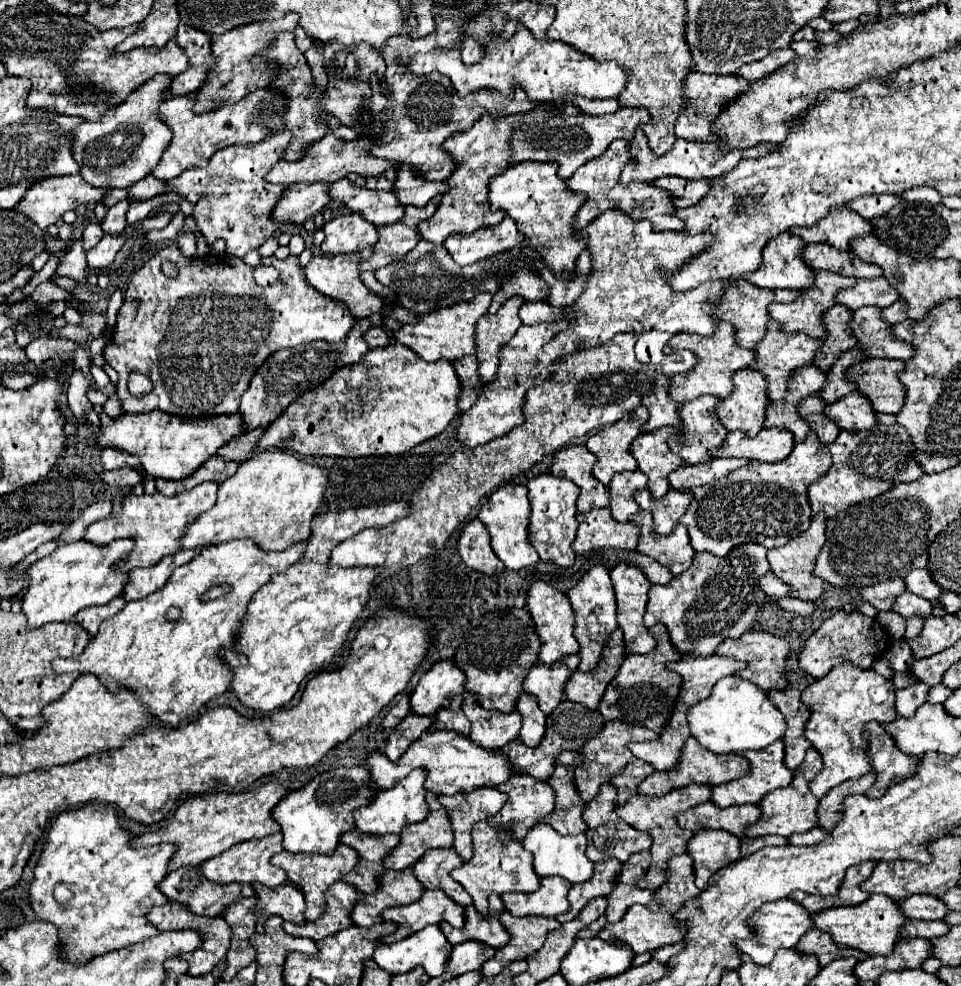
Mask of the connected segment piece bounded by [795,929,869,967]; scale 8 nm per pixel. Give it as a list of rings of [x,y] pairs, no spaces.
[[[813,929],[813,931],[807,931],[799,943],[795,945],[797,951],[801,953],[815,953],[819,957],[819,965],[825,967],[829,965],[831,961],[839,959],[839,957],[855,957],[859,961],[865,961],[869,955],[863,953],[863,951],[857,951],[857,949],[851,949],[851,947],[839,947],[837,943],[833,943],[833,937],[827,935],[825,931],[819,931],[819,929]]]

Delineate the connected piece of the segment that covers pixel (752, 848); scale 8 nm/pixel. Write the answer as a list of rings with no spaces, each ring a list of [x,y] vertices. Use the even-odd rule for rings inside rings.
[[[765,835],[765,837],[757,837],[757,839],[741,839],[741,853],[743,853],[743,857],[747,857],[767,845],[789,845],[789,839],[777,837],[777,835],[769,835],[769,837]]]

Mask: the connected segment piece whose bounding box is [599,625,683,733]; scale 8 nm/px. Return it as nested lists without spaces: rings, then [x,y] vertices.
[[[655,625],[649,629],[649,633],[657,639],[657,647],[647,655],[629,655],[623,661],[617,677],[607,685],[607,691],[599,703],[599,711],[605,721],[619,719],[623,723],[641,725],[661,733],[661,727],[665,727],[673,715],[673,707],[681,691],[681,677],[669,671],[667,665],[679,661],[683,655],[673,647],[673,643],[669,643],[669,633],[665,627]]]

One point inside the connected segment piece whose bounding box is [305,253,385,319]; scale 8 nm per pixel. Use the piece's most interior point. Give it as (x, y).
(337, 276)

